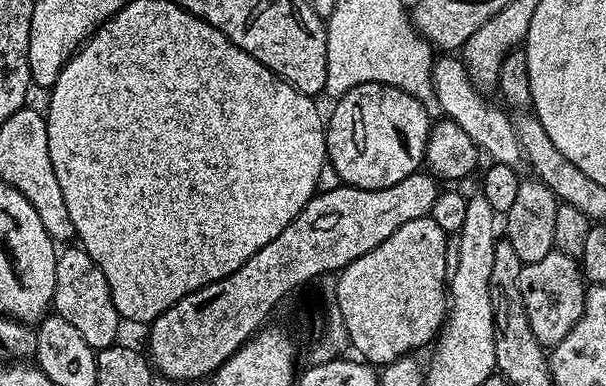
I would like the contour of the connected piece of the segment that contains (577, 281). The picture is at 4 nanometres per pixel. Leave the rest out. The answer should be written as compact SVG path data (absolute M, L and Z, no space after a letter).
M551 250L544 260L536 260L523 265L520 272L520 292L524 296L524 304L528 312L528 324L532 324L532 336L543 348L552 348L576 328L576 320L584 312L587 279L584 277L579 259L561 254L559 250Z

